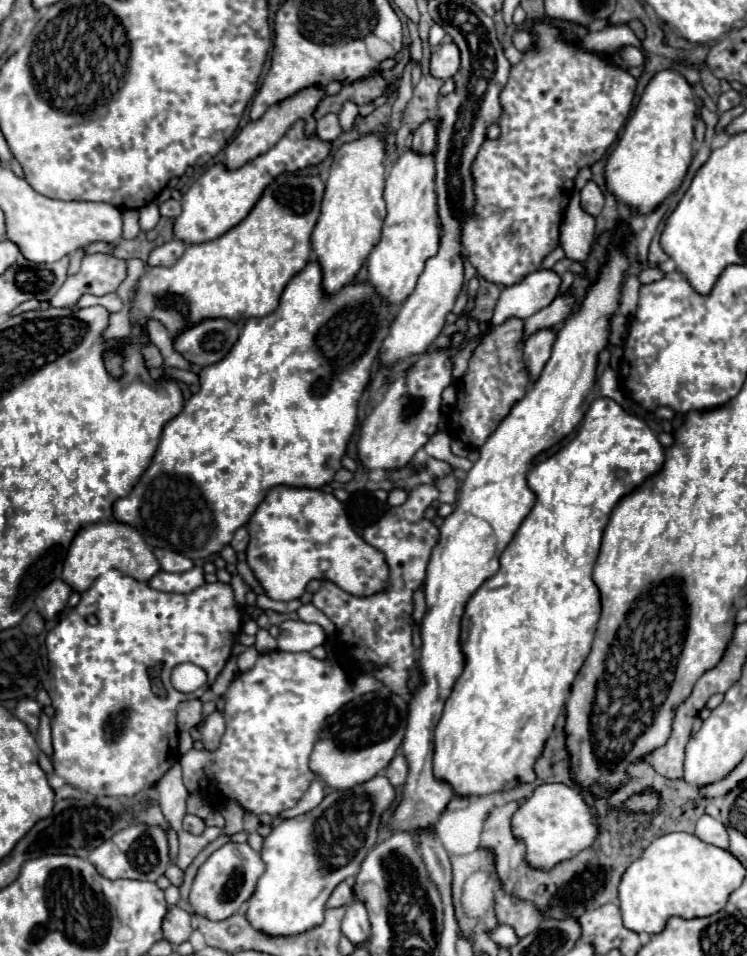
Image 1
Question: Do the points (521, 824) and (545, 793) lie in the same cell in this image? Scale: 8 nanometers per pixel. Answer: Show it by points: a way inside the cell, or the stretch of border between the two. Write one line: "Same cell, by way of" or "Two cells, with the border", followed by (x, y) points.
Same cell, by way of (530, 808)

